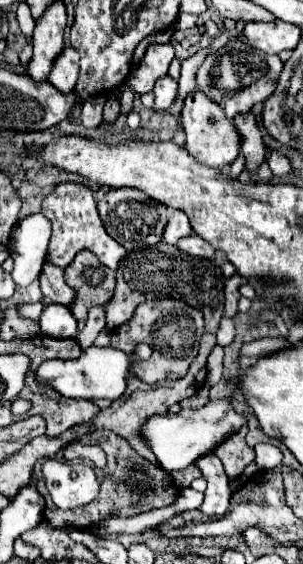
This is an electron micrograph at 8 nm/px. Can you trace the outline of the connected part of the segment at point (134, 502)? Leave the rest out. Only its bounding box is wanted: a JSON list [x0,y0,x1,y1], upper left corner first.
[35,445,179,529]

